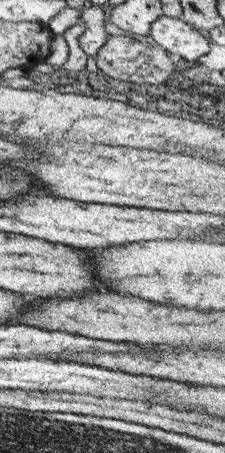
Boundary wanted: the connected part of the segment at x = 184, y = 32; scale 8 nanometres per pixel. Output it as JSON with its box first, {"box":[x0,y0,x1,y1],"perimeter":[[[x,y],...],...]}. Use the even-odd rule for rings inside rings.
{"box":[149,17,209,62],"perimeter":[[[158,17],[150,23],[149,36],[163,51],[176,54],[188,62],[196,62],[201,55],[209,52],[206,39],[179,17]]]}

